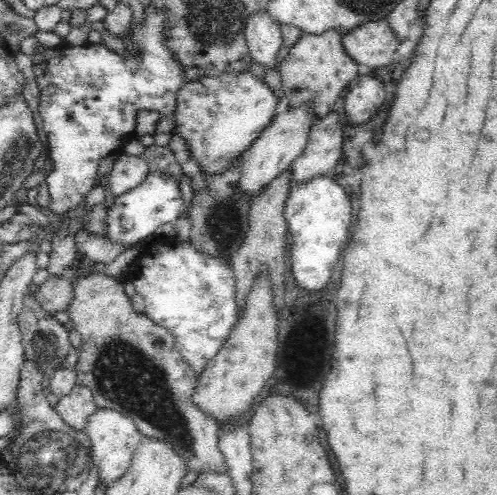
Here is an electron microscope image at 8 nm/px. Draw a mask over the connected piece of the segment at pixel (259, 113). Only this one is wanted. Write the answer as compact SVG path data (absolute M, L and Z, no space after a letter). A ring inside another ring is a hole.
M208 74L189 81L177 92L177 107L173 111L174 130L171 135L185 142L190 158L193 158L204 175L222 173L232 161L242 158L250 145L270 124L276 110L276 96L262 86L252 74Z

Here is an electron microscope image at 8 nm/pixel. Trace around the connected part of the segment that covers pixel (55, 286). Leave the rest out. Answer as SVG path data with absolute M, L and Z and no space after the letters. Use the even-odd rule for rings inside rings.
M81 254L77 255L76 260L71 264L72 269L64 268L65 277L58 279L50 276L45 282L38 286L38 289L29 292L32 300L38 302L42 311L48 315L56 312L66 311L70 301L74 298L71 282L76 280L72 273L78 268Z

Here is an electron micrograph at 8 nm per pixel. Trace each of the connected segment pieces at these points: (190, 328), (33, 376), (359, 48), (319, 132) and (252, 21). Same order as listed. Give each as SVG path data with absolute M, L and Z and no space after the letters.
M155 236L151 242L142 247L139 257L125 274L146 304L145 315L153 320L155 326L168 330L186 364L199 375L206 364L222 350L240 316L232 265L227 260L216 260L198 254L189 242L178 242L173 236Z
M25 360L21 373L20 386L18 386L18 404L21 416L21 431L15 438L10 450L24 450L24 444L32 440L36 434L54 430L64 432L72 438L76 438L84 448L91 446L86 434L80 429L70 428L61 416L55 411L43 392L41 383L44 376L38 373L38 369Z
M379 19L351 29L341 38L345 52L360 66L373 73L396 61L399 42L388 21Z
M330 112L310 127L302 154L291 164L291 180L296 184L319 175L334 175L341 160L344 132L340 117Z
M267 11L254 12L247 17L245 41L250 58L264 70L279 72L278 54L283 45L281 24Z

